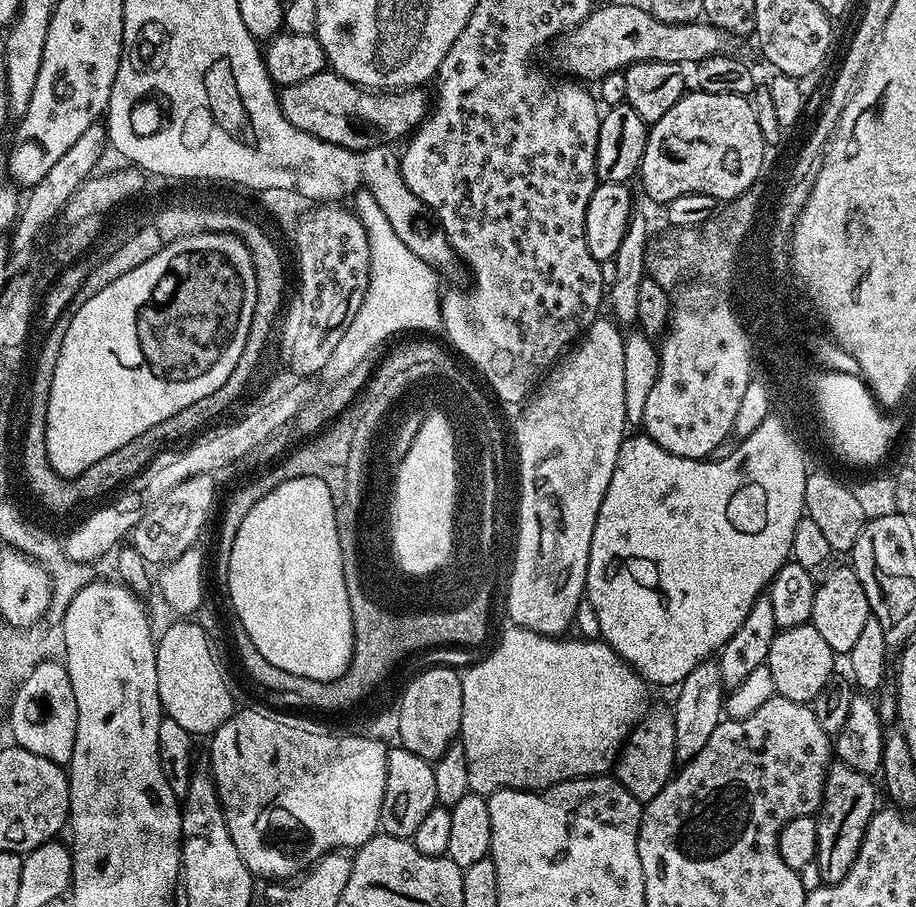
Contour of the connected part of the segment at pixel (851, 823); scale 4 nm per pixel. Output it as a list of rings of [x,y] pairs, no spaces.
[[[833,762],[828,765],[828,777],[824,783],[824,797],[816,816],[818,826],[818,850],[814,868],[820,871],[820,880],[825,884],[836,884],[854,866],[854,858],[862,846],[866,826],[878,810],[876,788],[873,777],[862,774],[850,766]]]

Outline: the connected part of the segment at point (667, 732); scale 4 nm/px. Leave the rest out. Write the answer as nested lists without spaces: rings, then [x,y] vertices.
[[[649,711],[639,725],[624,742],[624,747],[618,753],[618,759],[614,765],[615,779],[620,781],[634,798],[641,802],[647,802],[656,797],[663,790],[670,777],[673,775],[672,763],[676,760],[678,749],[674,738],[674,722],[671,711]]]

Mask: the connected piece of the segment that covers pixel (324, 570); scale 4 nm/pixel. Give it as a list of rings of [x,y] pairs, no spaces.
[[[296,477],[284,481],[276,489],[256,502],[243,518],[237,534],[234,536],[233,548],[230,550],[230,562],[226,583],[228,583],[228,600],[240,619],[239,627],[248,635],[250,642],[258,646],[258,654],[270,662],[270,666],[278,666],[278,670],[286,670],[286,674],[298,674],[311,680],[336,680],[350,666],[355,644],[354,618],[351,614],[350,598],[347,594],[346,578],[343,572],[343,552],[339,545],[338,526],[336,525],[337,503],[331,500],[331,492],[326,482],[318,477]]]

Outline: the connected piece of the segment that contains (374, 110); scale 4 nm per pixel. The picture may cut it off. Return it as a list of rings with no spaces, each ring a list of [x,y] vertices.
[[[325,70],[304,82],[285,85],[279,91],[280,109],[286,114],[286,118],[296,129],[310,133],[320,140],[342,146],[352,152],[361,152],[362,149],[377,148],[382,144],[395,143],[396,139],[403,139],[419,127],[430,110],[430,98],[424,92],[424,88],[413,86],[401,90],[365,90],[359,85],[349,82],[336,72]]]

